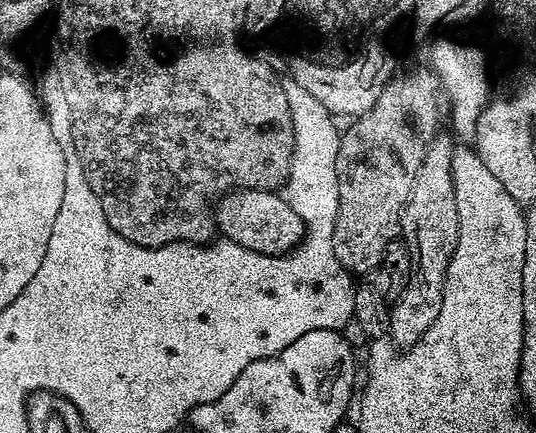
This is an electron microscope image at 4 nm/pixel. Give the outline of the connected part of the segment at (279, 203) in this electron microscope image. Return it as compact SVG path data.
M234 188L213 207L212 222L223 239L261 254L285 254L303 237L304 223L288 205L285 197L274 190Z

